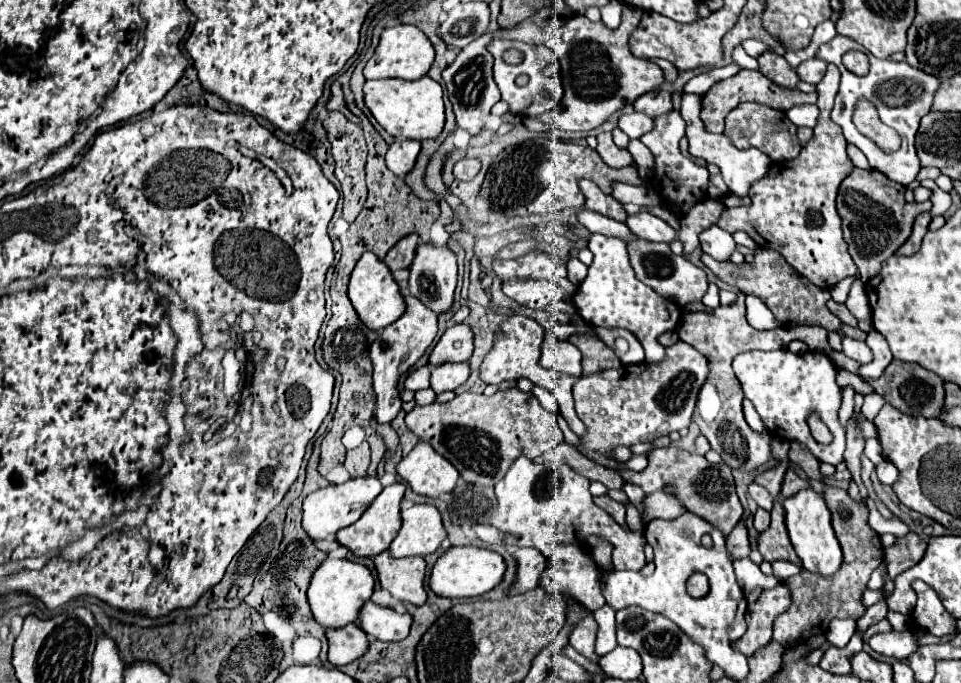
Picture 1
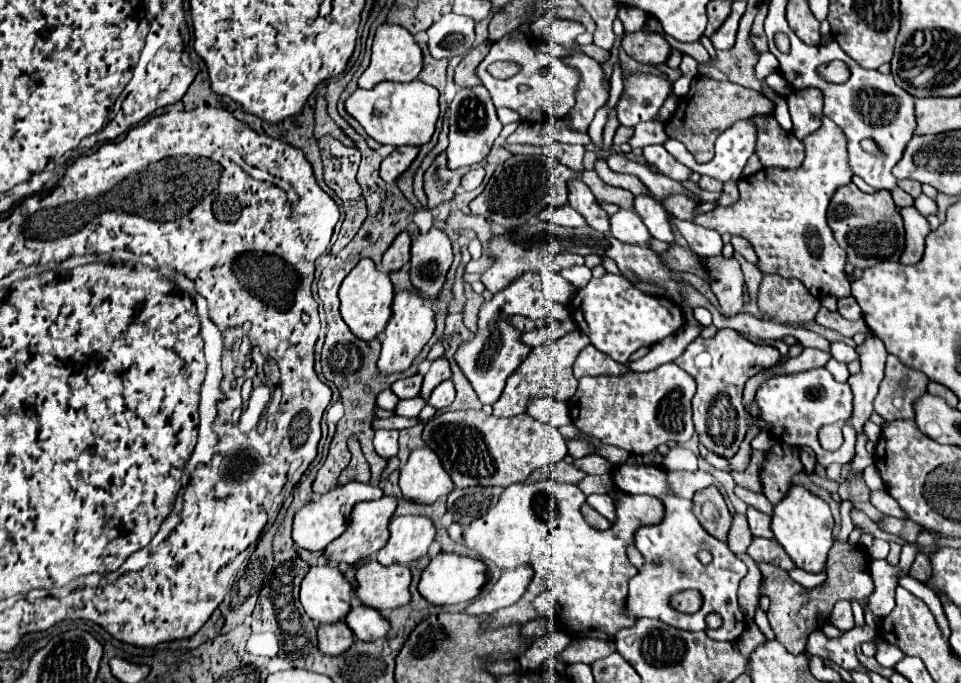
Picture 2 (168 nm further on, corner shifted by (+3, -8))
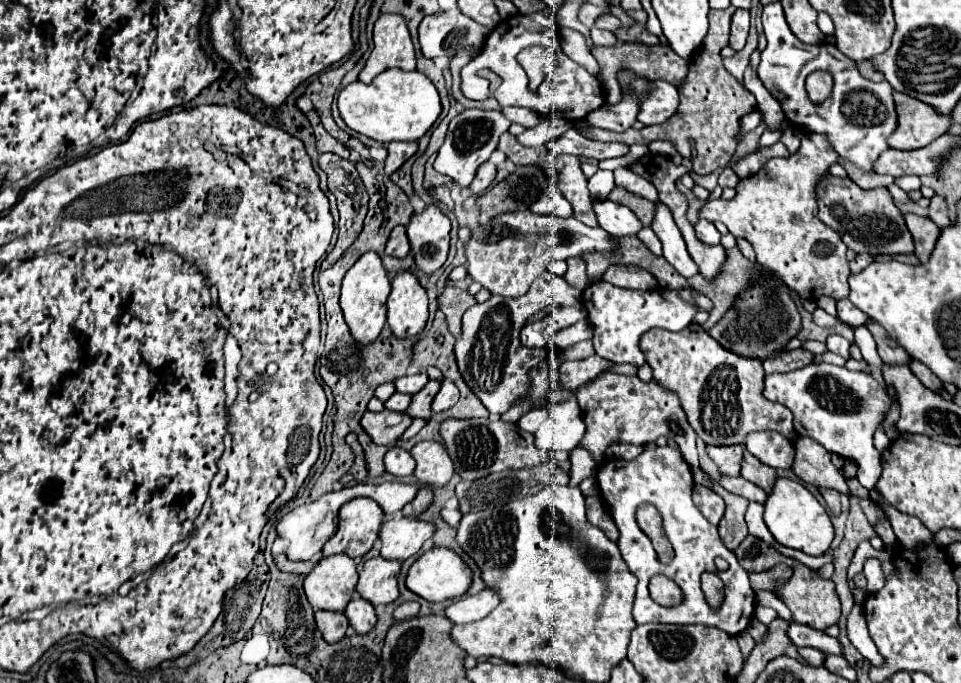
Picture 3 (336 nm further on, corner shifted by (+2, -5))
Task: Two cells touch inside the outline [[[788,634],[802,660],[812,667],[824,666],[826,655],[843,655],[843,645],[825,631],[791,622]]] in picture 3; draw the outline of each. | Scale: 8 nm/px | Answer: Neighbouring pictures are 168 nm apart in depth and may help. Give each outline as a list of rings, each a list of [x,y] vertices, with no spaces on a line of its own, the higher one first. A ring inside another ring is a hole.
[[[791,622],[788,634],[792,644],[798,648],[813,647],[819,649],[824,655],[843,655],[843,645],[836,637],[830,636],[825,631]]]
[[[802,647],[798,648],[798,652],[806,664],[811,665],[812,667],[824,666],[826,655],[819,651],[819,649],[814,649],[813,647]]]

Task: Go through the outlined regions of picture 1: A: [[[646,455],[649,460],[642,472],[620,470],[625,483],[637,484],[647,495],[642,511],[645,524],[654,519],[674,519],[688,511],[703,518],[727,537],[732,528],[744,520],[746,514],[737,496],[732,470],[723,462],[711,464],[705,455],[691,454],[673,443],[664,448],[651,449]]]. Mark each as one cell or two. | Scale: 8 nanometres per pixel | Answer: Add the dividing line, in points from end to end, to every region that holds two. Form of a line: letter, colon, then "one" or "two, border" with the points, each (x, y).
A: two, border (647, 495), (666, 488), (686, 510)

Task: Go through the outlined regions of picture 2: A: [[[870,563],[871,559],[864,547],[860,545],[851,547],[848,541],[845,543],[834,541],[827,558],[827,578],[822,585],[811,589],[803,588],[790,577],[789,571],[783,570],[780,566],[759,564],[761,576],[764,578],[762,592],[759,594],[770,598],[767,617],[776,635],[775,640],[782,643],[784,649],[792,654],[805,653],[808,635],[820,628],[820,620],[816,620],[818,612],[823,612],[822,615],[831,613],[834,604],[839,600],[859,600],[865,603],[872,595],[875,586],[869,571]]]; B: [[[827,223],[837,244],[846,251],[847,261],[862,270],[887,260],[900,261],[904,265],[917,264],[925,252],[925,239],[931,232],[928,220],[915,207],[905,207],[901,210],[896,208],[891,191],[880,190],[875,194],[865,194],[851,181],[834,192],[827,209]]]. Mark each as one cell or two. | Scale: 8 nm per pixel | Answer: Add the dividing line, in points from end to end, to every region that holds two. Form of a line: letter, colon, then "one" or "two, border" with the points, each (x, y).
A: one
B: two, border (900, 210), (904, 227), (904, 246), (898, 258), (899, 260)

